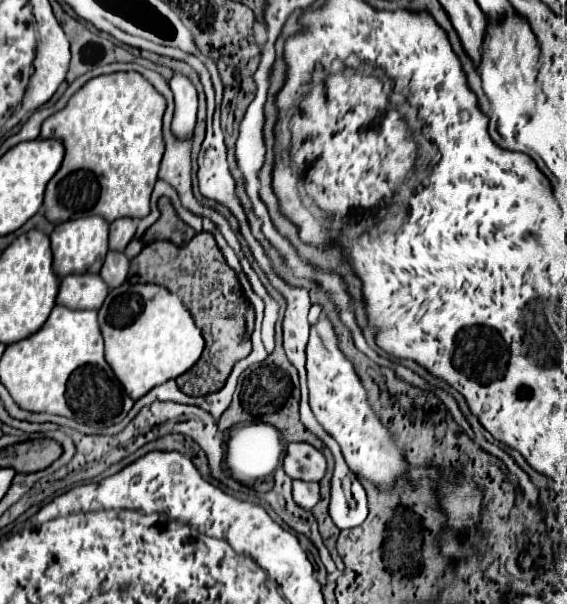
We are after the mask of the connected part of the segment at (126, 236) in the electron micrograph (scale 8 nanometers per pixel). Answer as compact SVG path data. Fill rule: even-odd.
M118 218L110 224L110 250L118 250L122 252L126 248L126 244L132 240L136 232L136 220L130 218Z

